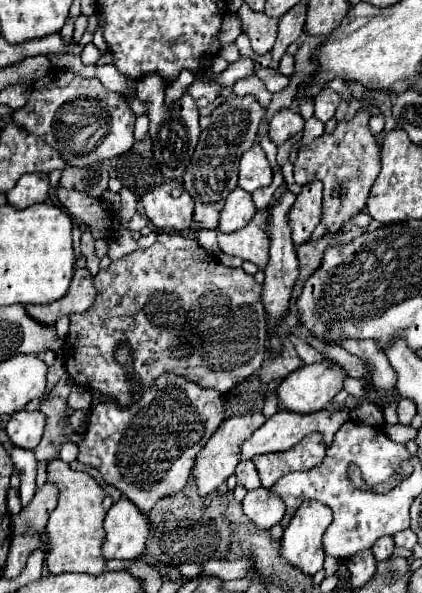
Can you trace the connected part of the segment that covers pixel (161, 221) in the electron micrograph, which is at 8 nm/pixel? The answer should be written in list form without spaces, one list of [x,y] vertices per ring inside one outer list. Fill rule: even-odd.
[[[168,181],[142,197],[148,219],[164,231],[184,231],[192,225],[194,203],[180,181]]]

